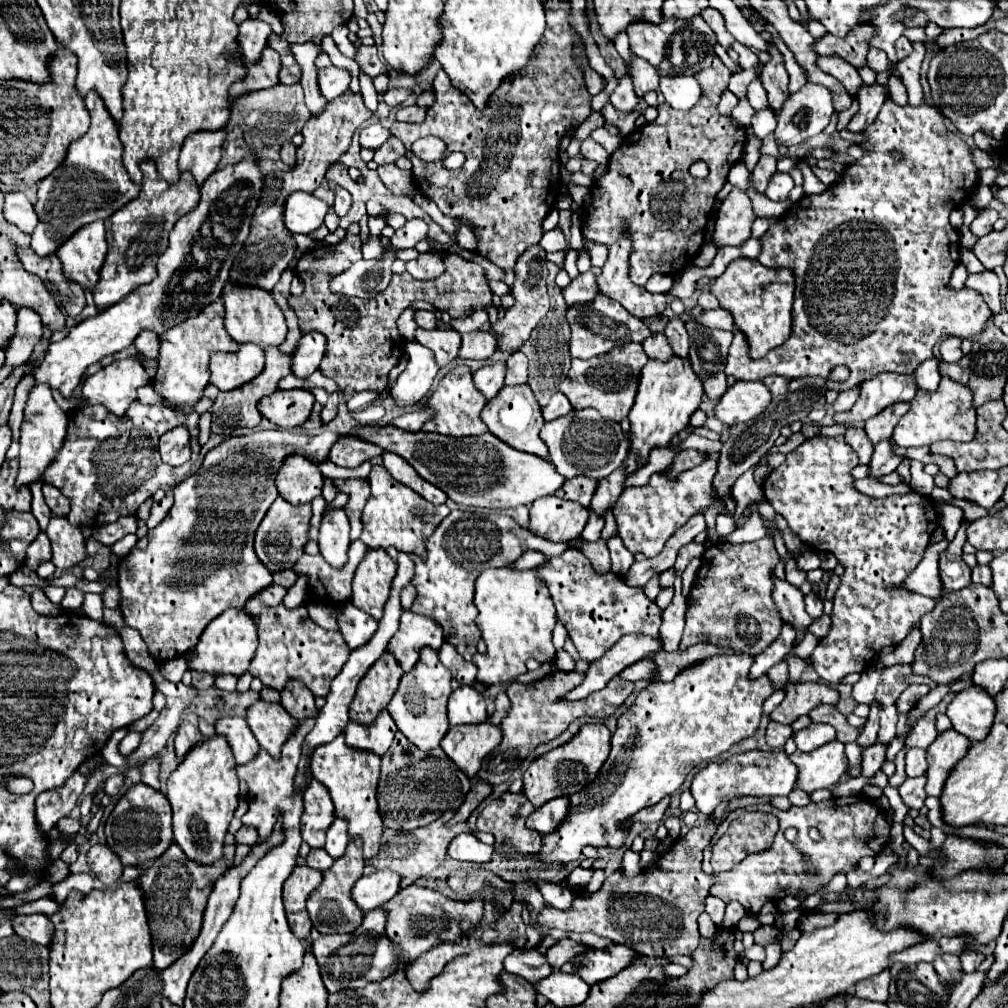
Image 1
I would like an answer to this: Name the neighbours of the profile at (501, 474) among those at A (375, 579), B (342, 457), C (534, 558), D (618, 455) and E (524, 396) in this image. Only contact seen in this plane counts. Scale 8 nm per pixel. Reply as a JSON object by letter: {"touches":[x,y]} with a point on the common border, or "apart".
{"A":"apart","B":{"touches":[369,441]},"C":"apart","D":{"touches":[556,469]},"E":{"touches":[516,447]}}

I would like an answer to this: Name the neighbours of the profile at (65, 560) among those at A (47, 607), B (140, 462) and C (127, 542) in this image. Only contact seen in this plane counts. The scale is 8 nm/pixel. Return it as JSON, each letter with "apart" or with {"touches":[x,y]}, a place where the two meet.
{"A":"apart","B":{"touches":[71,521]},"C":"apart"}

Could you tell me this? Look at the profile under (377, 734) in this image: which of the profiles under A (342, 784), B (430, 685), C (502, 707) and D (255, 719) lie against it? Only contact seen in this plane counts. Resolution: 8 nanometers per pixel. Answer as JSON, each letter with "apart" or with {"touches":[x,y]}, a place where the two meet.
{"A":{"touches":[359,748]},"B":{"touches":[391,718]},"C":"apart","D":"apart"}

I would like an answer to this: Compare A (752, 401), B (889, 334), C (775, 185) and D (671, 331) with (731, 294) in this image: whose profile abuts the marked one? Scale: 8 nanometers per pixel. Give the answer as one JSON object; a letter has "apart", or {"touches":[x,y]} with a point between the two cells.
{"A":"apart","B":{"touches":[790,312]},"C":"apart","D":"apart"}

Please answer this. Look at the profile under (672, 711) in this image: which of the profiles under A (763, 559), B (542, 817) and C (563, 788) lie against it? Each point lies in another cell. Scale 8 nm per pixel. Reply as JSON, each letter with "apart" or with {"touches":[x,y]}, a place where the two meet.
{"A":{"touches":[746,653]},"B":{"touches":[561,822]},"C":{"touches":[597,772]}}

